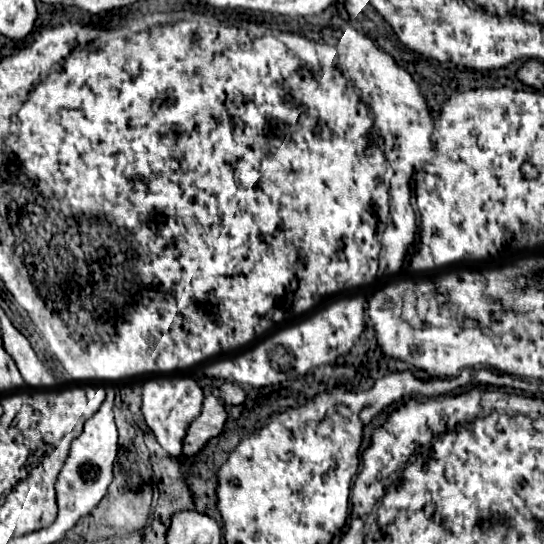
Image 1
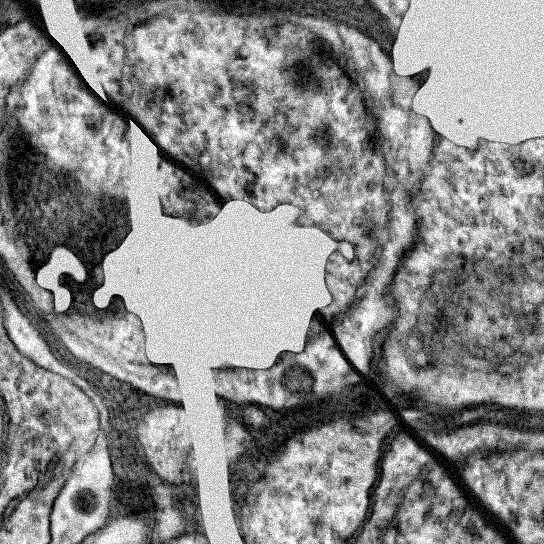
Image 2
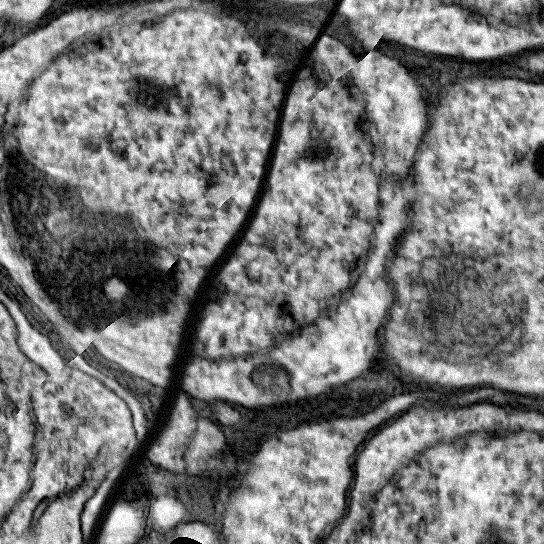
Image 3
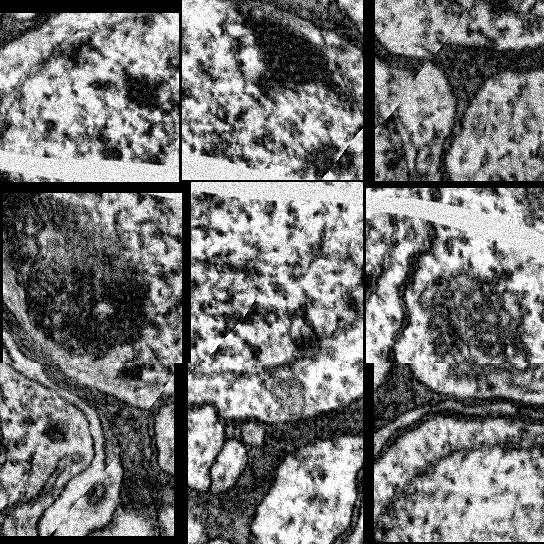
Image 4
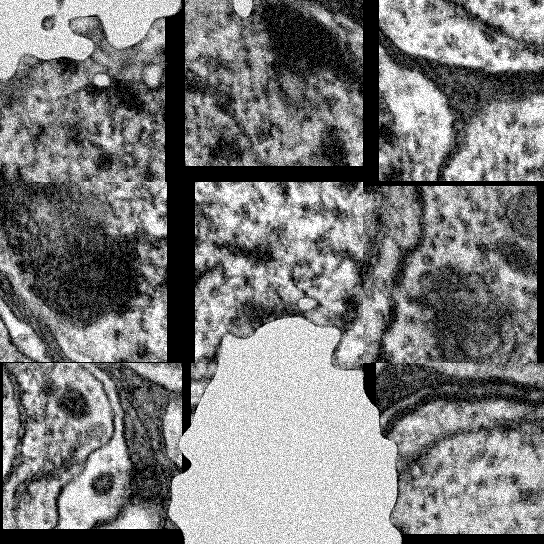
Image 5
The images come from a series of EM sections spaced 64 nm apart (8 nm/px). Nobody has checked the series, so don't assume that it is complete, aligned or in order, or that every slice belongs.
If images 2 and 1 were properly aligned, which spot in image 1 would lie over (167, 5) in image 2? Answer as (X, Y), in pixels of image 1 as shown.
(165, 13)

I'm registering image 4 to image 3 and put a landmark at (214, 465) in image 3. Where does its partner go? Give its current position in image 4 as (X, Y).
(233, 483)

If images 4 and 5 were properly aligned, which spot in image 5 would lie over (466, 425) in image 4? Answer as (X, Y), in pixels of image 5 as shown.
(465, 409)

